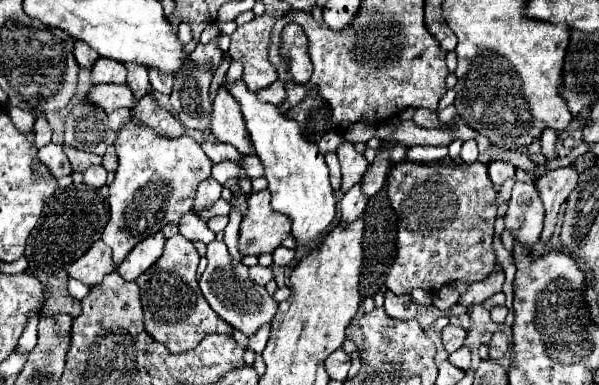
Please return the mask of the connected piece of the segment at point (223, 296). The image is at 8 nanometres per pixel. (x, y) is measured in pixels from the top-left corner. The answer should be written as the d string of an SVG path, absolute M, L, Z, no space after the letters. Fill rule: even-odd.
M210 242L208 244L208 266L206 272L200 278L200 288L204 298L208 300L208 304L212 306L212 310L224 320L228 322L232 328L244 332L244 336L252 336L256 334L256 330L262 324L270 324L272 318L278 312L278 302L266 292L264 286L256 286L250 276L248 276L248 266L244 266L238 260L232 260L228 254L228 248L224 242Z

